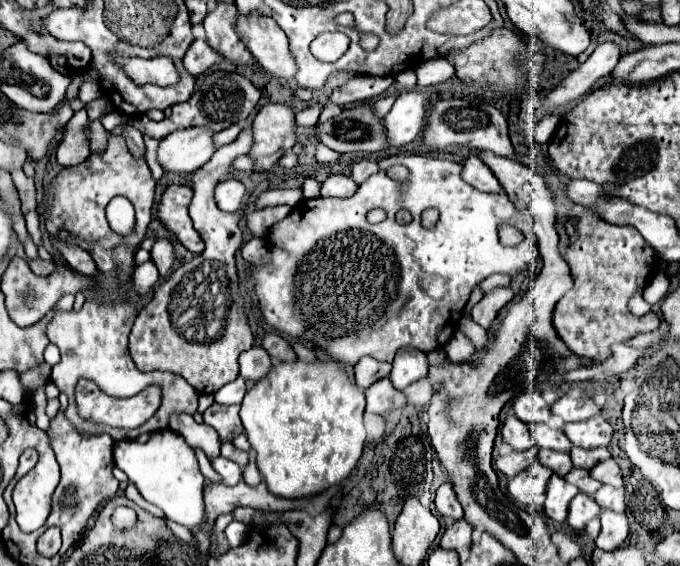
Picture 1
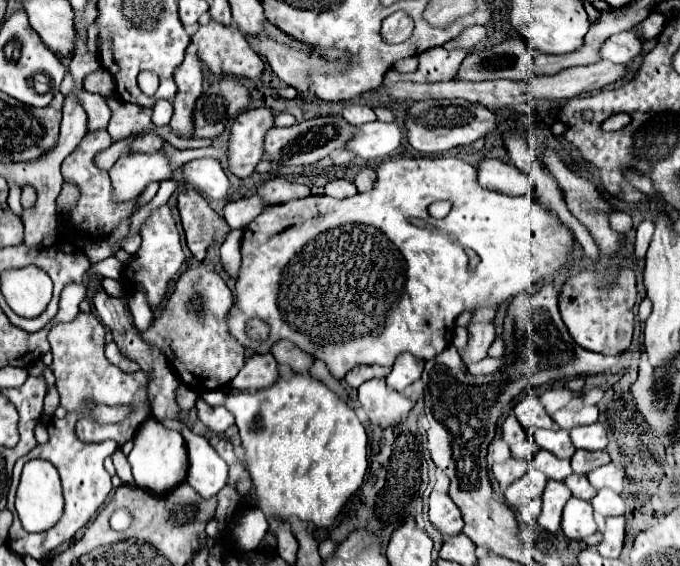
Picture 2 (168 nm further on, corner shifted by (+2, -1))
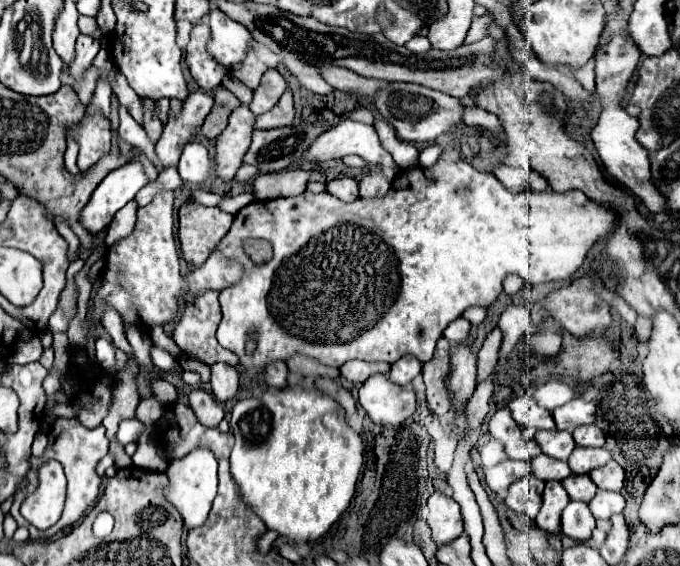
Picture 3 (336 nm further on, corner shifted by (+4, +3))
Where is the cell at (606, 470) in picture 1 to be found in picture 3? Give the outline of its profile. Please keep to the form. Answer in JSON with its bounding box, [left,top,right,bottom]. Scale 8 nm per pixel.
[589,461,625,493]

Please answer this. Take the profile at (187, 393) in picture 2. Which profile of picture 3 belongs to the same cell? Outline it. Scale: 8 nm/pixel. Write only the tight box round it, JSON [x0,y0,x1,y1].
[149,379,177,407]

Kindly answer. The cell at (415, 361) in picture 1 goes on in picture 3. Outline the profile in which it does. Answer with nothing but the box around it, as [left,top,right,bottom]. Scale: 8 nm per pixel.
[391,355,421,385]

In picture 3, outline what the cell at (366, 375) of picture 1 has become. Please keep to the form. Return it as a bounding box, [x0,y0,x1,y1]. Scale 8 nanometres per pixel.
[341,361,389,383]

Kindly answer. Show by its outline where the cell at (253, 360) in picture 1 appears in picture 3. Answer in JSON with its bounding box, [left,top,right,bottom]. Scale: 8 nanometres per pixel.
[265,361,287,389]

